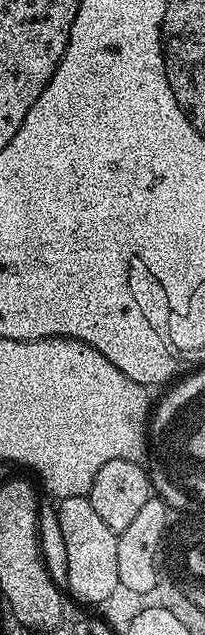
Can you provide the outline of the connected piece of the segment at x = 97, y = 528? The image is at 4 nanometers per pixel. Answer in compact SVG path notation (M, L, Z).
M89 497L63 498L58 505L58 530L62 533L62 546L66 549L66 582L77 601L106 602L114 593L119 593L116 572L116 544L118 534L92 508Z

